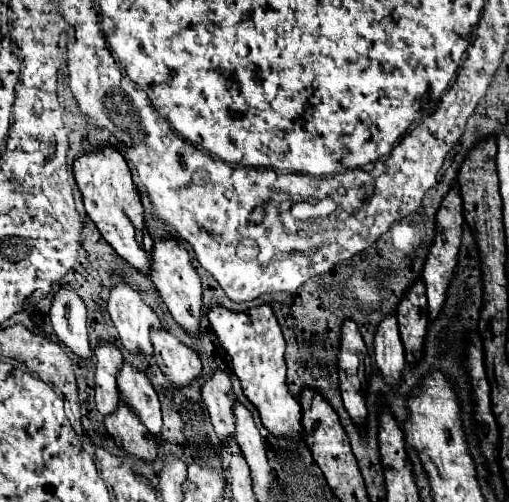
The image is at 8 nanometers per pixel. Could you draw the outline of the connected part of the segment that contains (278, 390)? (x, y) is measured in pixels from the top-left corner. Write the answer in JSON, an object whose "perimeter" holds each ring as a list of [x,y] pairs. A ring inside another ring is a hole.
{"perimeter":[[[213,305],[207,311],[209,323],[219,337],[219,343],[231,357],[233,373],[239,377],[245,397],[257,407],[265,429],[275,437],[285,437],[293,443],[301,439],[301,405],[289,393],[285,379],[285,339],[269,305],[253,307],[245,313],[233,313]]]}

